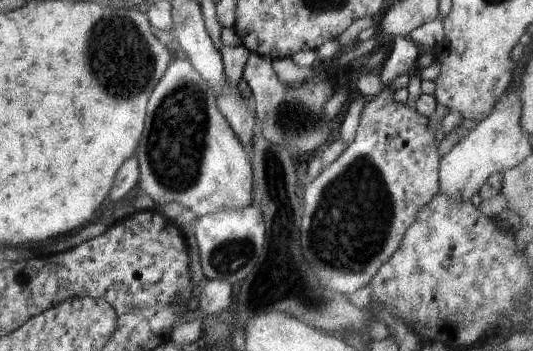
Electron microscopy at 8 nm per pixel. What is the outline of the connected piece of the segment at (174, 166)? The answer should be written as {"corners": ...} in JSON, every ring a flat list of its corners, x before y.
{"corners":[[175,53,161,80,152,90,145,126,135,155,139,167,139,190,149,195,155,206,165,206,175,200,187,210,192,210,197,217,202,217,217,211,239,210,253,203,249,151,225,120,224,114,221,114,212,86,197,72,189,59,179,53]]}

